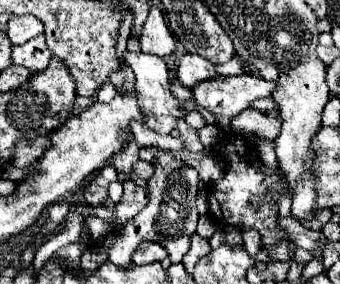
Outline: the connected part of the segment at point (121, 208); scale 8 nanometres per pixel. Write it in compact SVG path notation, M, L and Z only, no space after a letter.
M123 181L123 197L121 201L115 205L115 227L123 227L129 219L133 219L149 201L149 193L147 187L143 183L137 181Z

